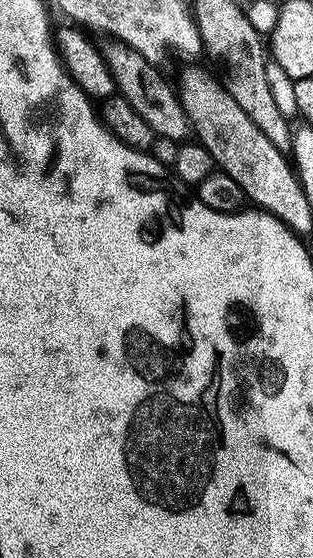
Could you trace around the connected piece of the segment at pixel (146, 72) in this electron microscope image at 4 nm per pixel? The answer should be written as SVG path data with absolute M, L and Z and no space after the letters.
M111 40L110 46L101 50L102 57L110 69L111 77L115 81L117 96L132 103L132 111L152 127L155 138L186 143L191 140L192 126L188 113L182 106L179 90L166 82L165 77L157 66L150 65L146 59L134 49L129 49L121 41Z

